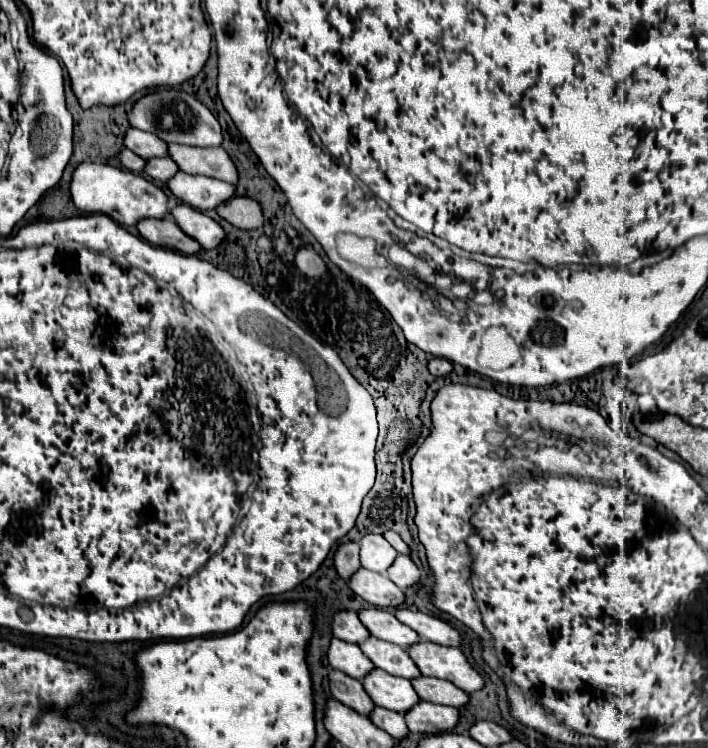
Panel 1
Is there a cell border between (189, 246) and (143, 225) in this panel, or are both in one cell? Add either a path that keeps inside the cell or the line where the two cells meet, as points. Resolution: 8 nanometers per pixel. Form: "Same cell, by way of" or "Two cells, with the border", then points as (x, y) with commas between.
Same cell, by way of (164, 240)

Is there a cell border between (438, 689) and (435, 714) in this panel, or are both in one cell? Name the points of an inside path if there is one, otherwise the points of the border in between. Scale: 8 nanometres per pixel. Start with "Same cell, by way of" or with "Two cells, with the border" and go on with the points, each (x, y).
Two cells, with the border (420, 700), (428, 701), (429, 703), (438, 703), (441, 705), (448, 705), (449, 707), (458, 708)

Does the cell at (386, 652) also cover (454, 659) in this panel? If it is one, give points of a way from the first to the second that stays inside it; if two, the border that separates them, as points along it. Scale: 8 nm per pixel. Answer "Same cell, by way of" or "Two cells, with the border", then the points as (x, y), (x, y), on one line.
Two cells, with the border (407, 650), (408, 656), (414, 661), (416, 668), (419, 668), (421, 676)

